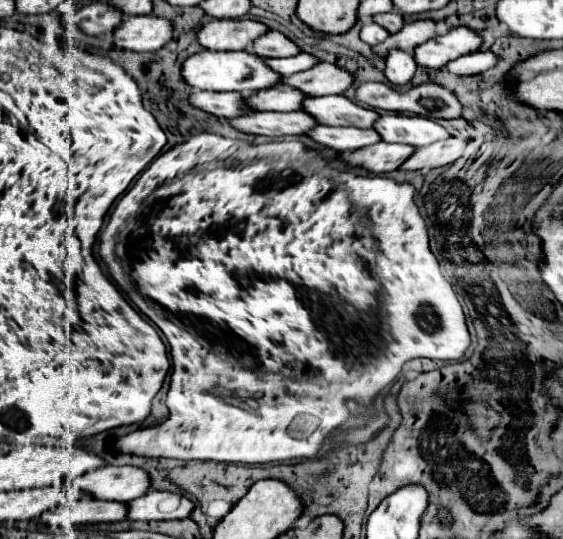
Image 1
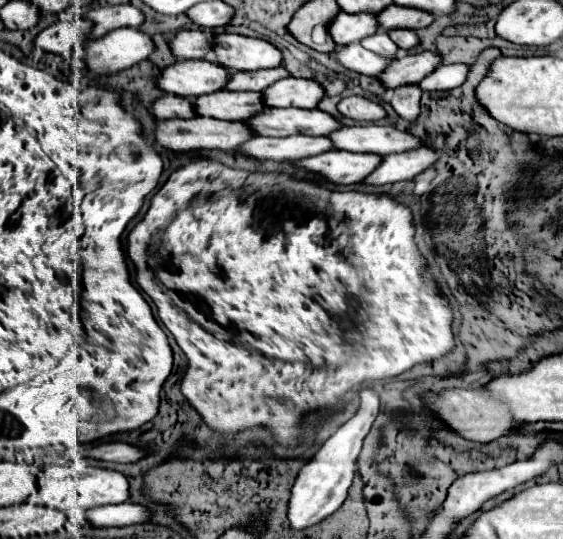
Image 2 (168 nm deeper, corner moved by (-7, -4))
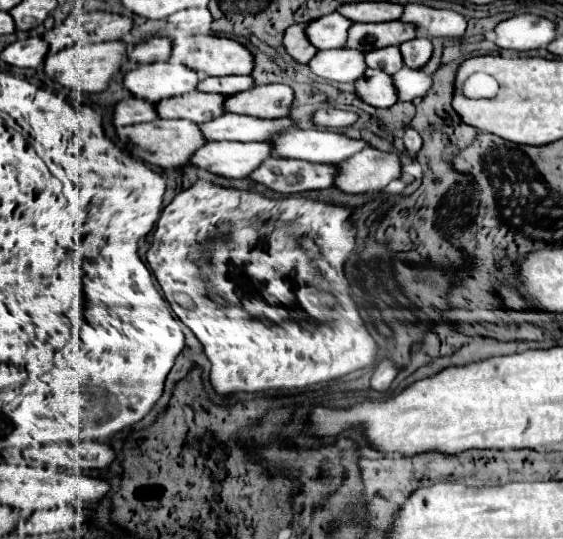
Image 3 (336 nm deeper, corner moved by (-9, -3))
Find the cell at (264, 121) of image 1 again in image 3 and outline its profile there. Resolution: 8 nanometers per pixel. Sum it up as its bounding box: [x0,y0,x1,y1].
[117,119,207,169]

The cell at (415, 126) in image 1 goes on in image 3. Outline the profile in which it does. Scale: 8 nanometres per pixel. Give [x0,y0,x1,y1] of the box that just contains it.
[271,129,369,163]

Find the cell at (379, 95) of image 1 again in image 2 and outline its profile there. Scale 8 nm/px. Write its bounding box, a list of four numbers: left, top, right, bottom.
[337,96,385,122]

